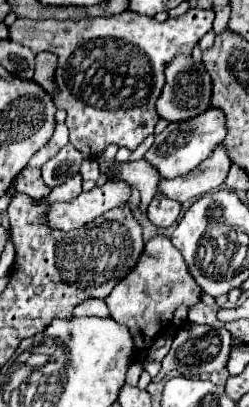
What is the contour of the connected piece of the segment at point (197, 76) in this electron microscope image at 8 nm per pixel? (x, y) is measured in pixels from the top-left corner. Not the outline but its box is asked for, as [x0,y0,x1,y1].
[157,54,211,122]

